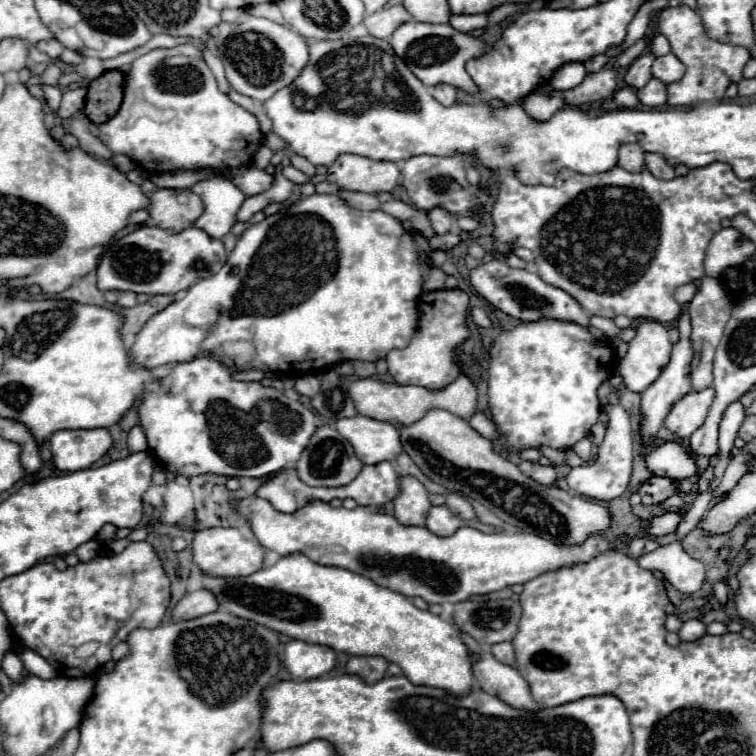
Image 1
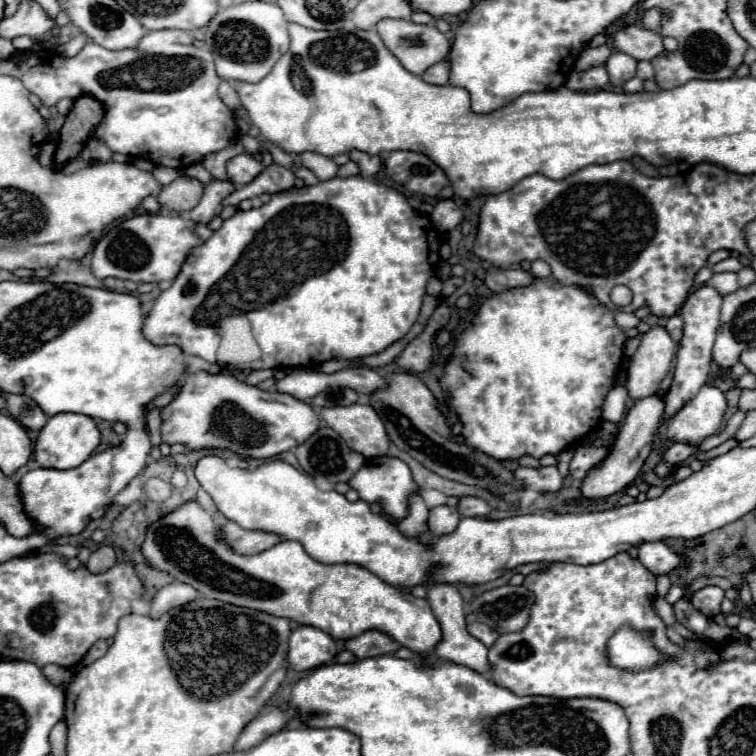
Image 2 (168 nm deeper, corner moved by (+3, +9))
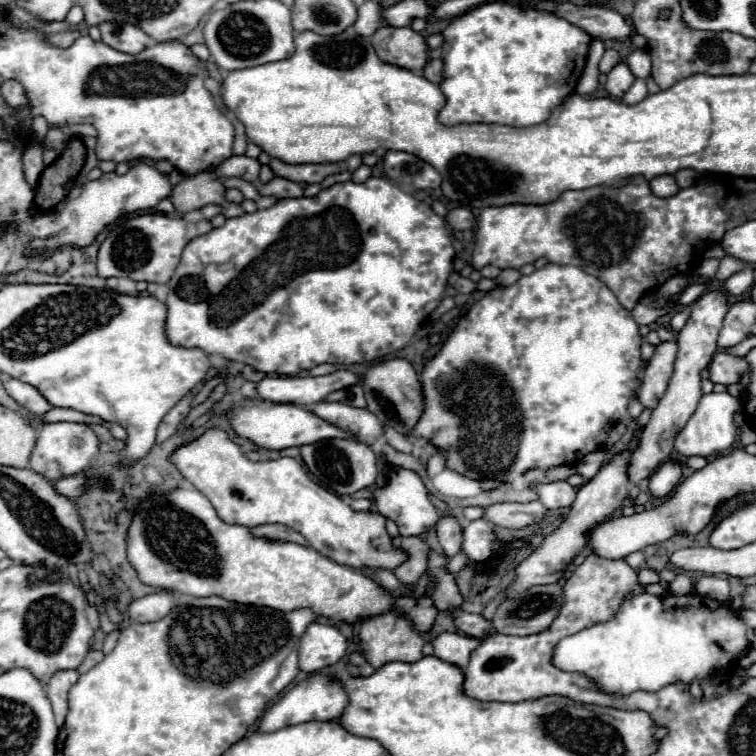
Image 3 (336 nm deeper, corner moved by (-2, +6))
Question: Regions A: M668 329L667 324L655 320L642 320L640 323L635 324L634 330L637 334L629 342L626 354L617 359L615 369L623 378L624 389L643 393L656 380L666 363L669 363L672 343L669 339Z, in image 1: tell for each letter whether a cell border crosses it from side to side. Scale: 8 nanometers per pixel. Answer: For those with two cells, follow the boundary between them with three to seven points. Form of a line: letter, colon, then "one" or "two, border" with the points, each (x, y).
A: one

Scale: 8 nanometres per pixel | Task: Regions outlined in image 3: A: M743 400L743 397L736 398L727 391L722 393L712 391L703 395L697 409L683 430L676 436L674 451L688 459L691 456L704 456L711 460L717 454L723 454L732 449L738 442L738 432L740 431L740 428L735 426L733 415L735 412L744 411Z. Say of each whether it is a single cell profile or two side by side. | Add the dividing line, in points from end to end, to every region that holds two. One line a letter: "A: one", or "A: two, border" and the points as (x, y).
A: one

